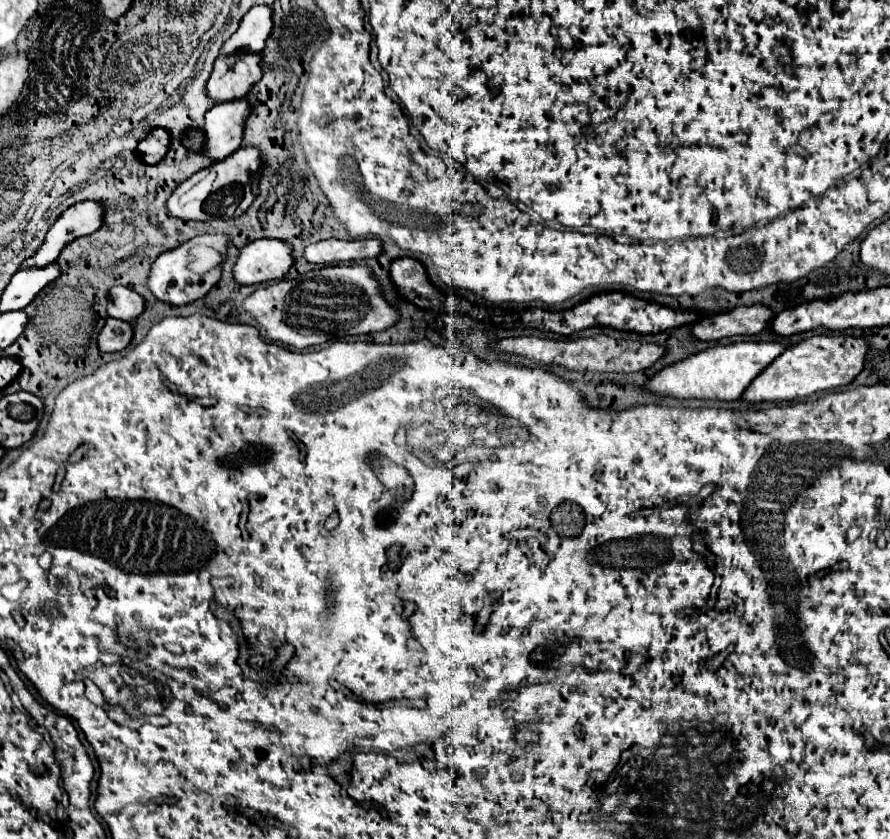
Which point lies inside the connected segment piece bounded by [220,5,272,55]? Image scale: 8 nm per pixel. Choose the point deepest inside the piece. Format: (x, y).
(256, 26)

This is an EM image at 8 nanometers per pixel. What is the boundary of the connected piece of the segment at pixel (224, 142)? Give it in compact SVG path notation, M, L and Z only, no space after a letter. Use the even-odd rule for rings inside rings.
M244 97L244 99L216 103L206 113L206 133L208 133L206 153L208 157L212 157L214 161L220 161L232 155L242 145L244 123L250 115L248 105L250 103Z

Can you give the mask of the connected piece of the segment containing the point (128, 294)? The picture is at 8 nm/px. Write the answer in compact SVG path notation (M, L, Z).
M114 287L110 291L110 303L108 303L110 317L130 323L130 321L136 321L144 309L146 309L146 301L136 291L128 287Z

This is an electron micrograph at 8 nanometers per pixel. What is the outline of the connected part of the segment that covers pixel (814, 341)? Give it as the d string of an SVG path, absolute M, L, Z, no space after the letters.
M814 335L786 349L772 365L768 365L768 371L760 373L760 377L752 381L742 397L744 401L794 401L816 391L848 385L862 371L868 349L870 345L864 337Z

